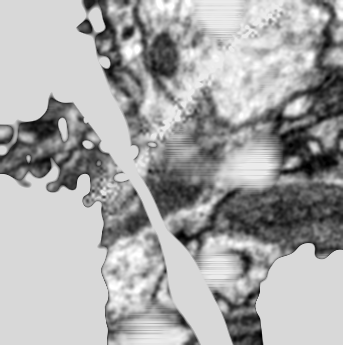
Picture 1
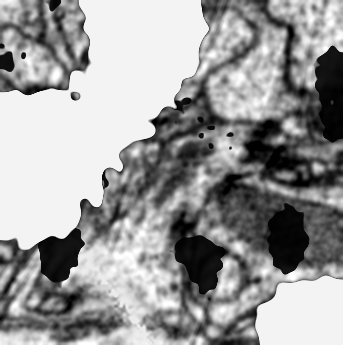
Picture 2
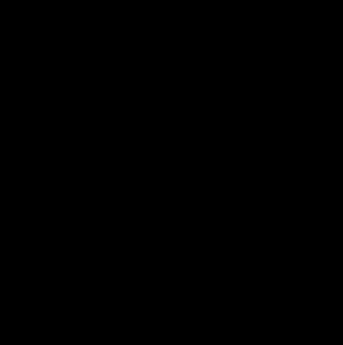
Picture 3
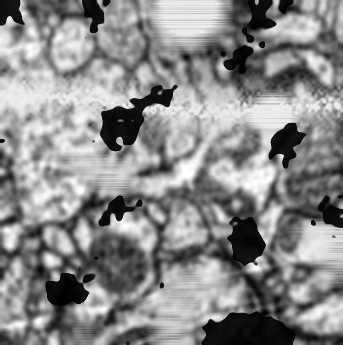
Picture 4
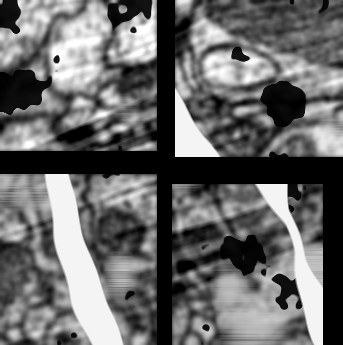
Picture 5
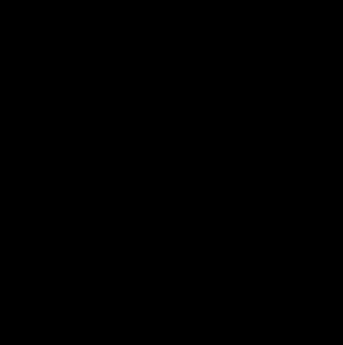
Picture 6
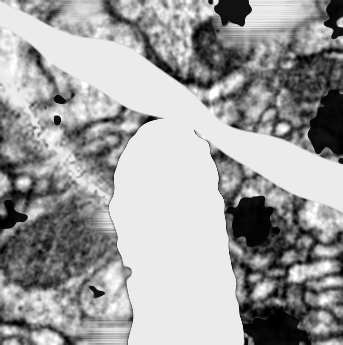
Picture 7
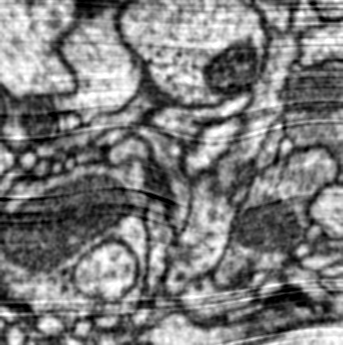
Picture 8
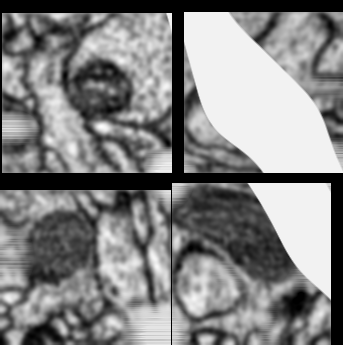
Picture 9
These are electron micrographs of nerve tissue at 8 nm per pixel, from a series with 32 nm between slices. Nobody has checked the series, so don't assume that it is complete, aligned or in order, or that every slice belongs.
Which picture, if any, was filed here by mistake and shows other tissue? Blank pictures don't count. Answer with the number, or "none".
4

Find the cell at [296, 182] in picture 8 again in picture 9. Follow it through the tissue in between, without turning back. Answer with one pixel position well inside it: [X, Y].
[58, 245]

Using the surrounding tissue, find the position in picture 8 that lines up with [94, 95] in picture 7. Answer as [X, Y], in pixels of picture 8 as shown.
[107, 85]

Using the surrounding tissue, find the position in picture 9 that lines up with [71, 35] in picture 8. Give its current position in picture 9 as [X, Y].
[323, 16]

